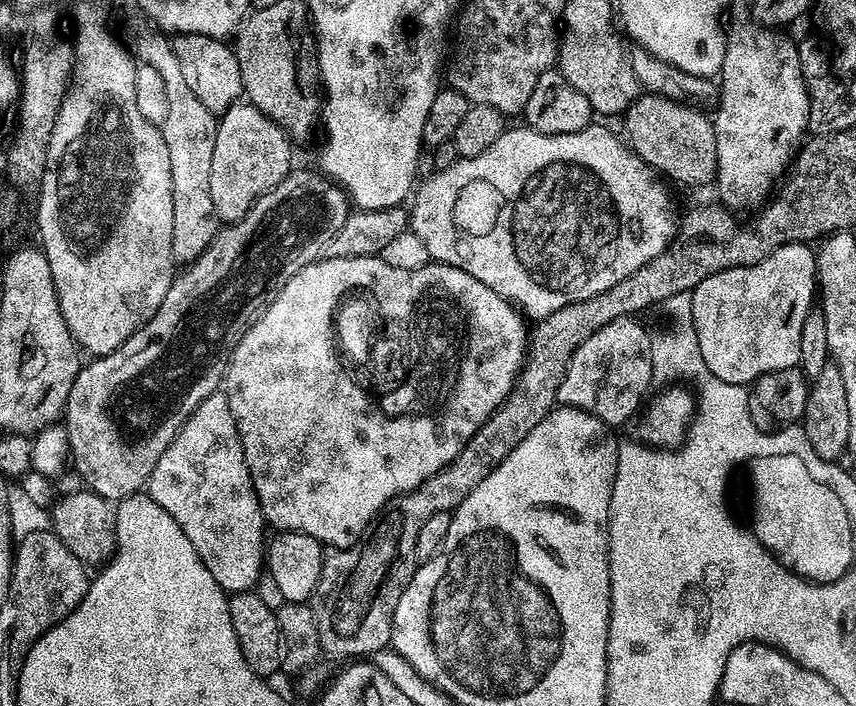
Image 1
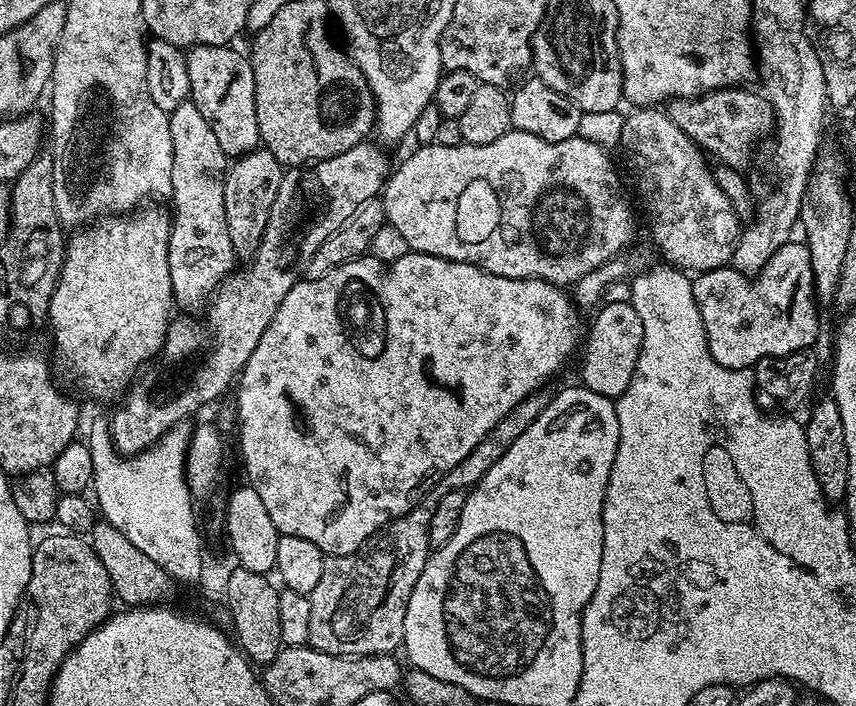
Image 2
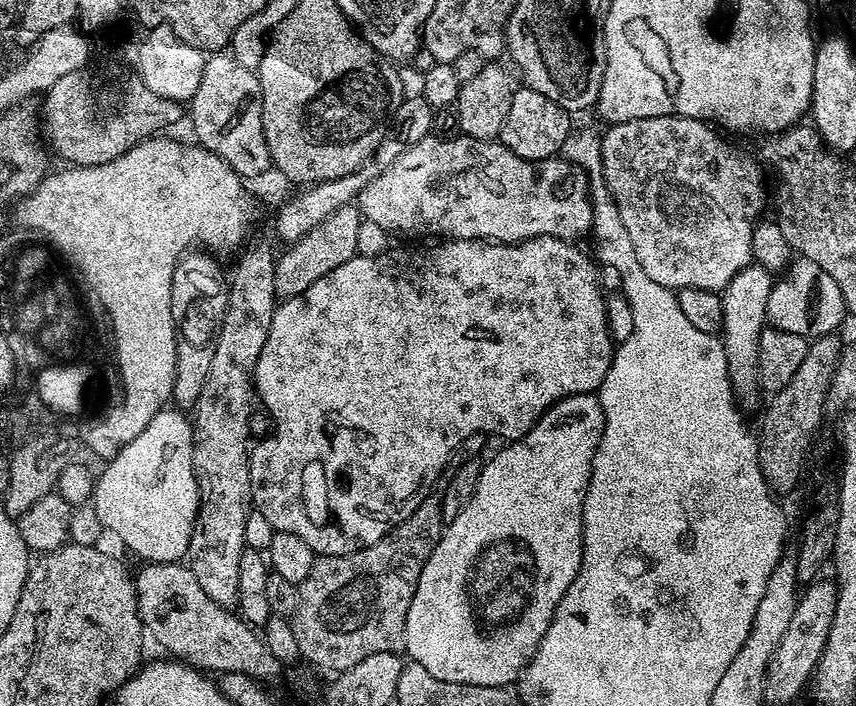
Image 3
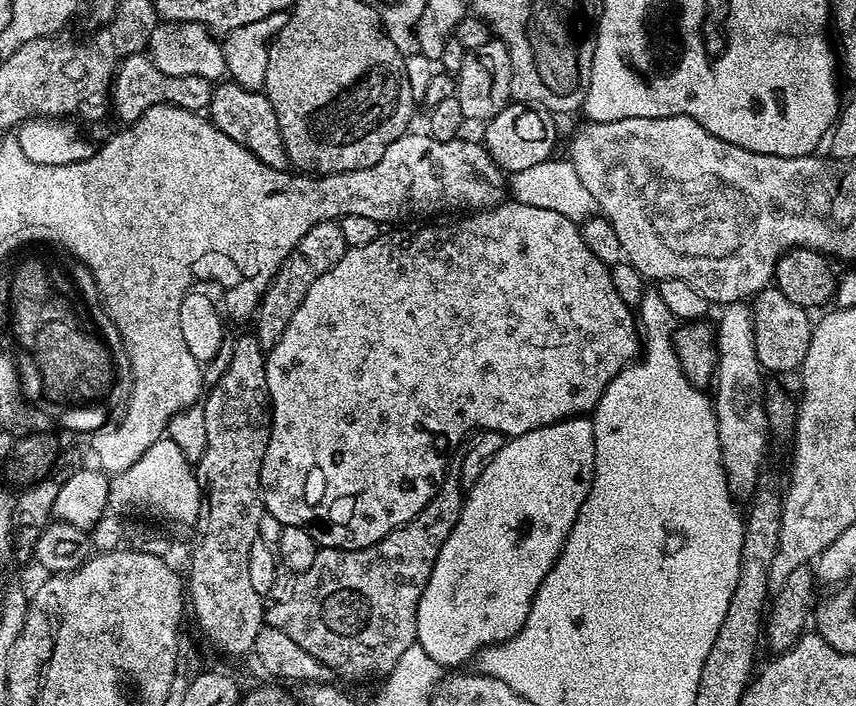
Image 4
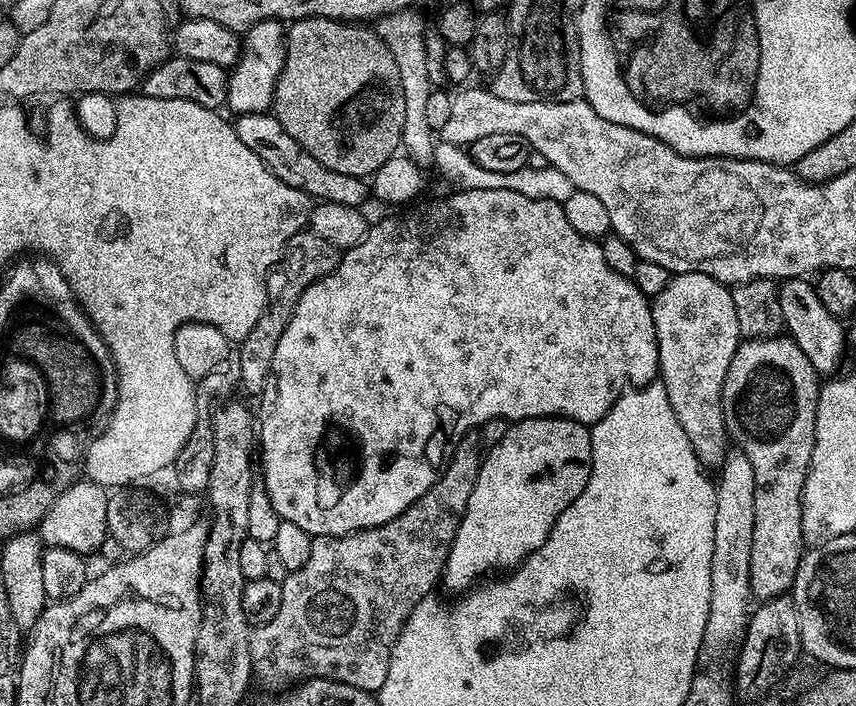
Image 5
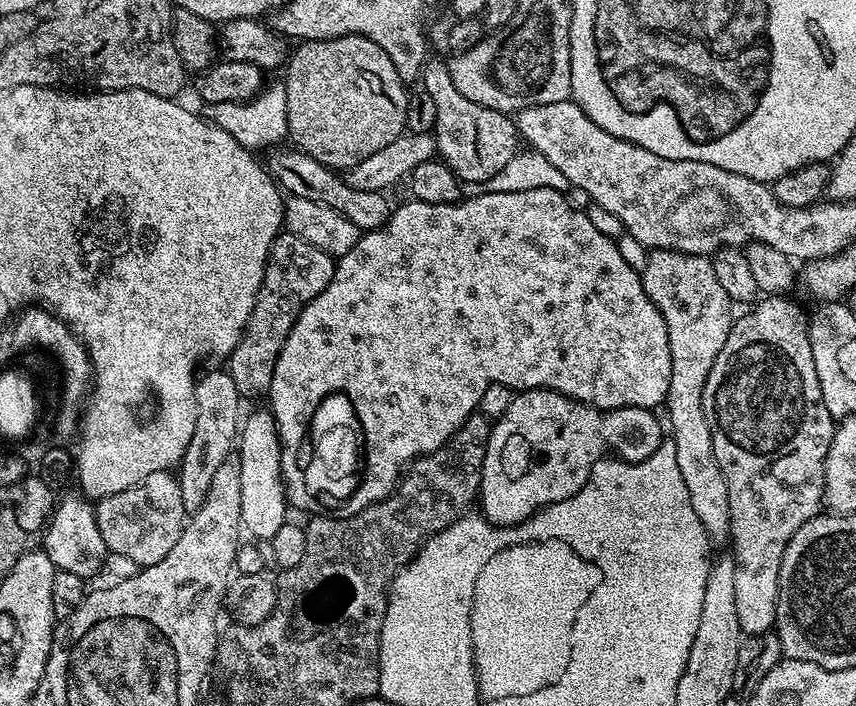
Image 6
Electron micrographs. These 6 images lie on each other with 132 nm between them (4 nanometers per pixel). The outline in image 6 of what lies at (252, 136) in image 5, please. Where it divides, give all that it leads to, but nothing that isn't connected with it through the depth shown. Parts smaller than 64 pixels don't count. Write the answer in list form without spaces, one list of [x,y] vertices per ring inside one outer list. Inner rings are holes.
[[[280,146],[269,151],[267,156],[266,167],[272,173],[272,179],[288,196],[310,198],[310,202],[322,202],[322,206],[338,210],[338,214],[342,214],[342,218],[350,218],[350,222],[354,222],[354,226],[358,226],[361,233],[381,228],[392,215],[393,205],[388,204],[384,192],[354,190],[354,186],[350,186],[350,182],[346,182],[339,171],[326,167],[295,147]]]

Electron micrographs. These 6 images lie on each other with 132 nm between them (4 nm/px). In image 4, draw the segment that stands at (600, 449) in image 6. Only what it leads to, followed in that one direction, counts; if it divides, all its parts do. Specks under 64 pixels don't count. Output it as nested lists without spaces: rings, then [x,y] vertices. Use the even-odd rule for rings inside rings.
[[[587,415],[559,420],[556,424],[547,424],[538,430],[530,430],[521,436],[505,439],[502,450],[498,450],[498,454],[494,454],[492,461],[484,467],[478,482],[474,482],[467,489],[464,498],[464,509],[460,512],[460,520],[454,526],[450,538],[446,538],[446,542],[434,562],[434,570],[424,587],[422,598],[418,602],[416,643],[422,646],[422,650],[426,650],[426,654],[430,654],[430,658],[434,658],[434,662],[439,664],[441,669],[459,669],[456,668],[459,664],[464,664],[467,660],[469,663],[476,653],[482,651],[482,649],[489,648],[492,644],[500,644],[503,640],[516,636],[518,630],[522,630],[522,626],[530,614],[530,606],[538,586],[542,586],[546,574],[550,574],[554,562],[560,557],[566,538],[574,526],[574,518],[578,518],[578,510],[582,506],[582,502],[586,502],[586,498],[590,494],[590,486],[595,473],[594,430],[592,429],[592,421]]]

